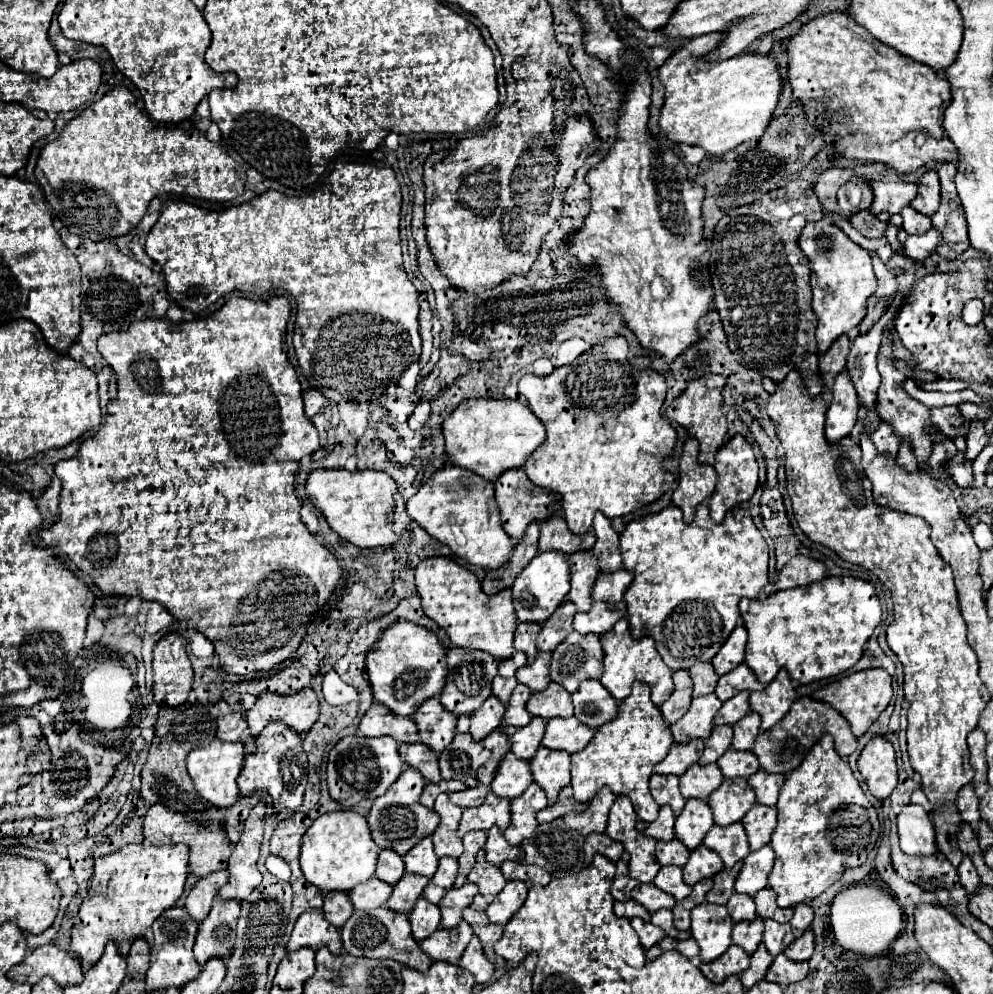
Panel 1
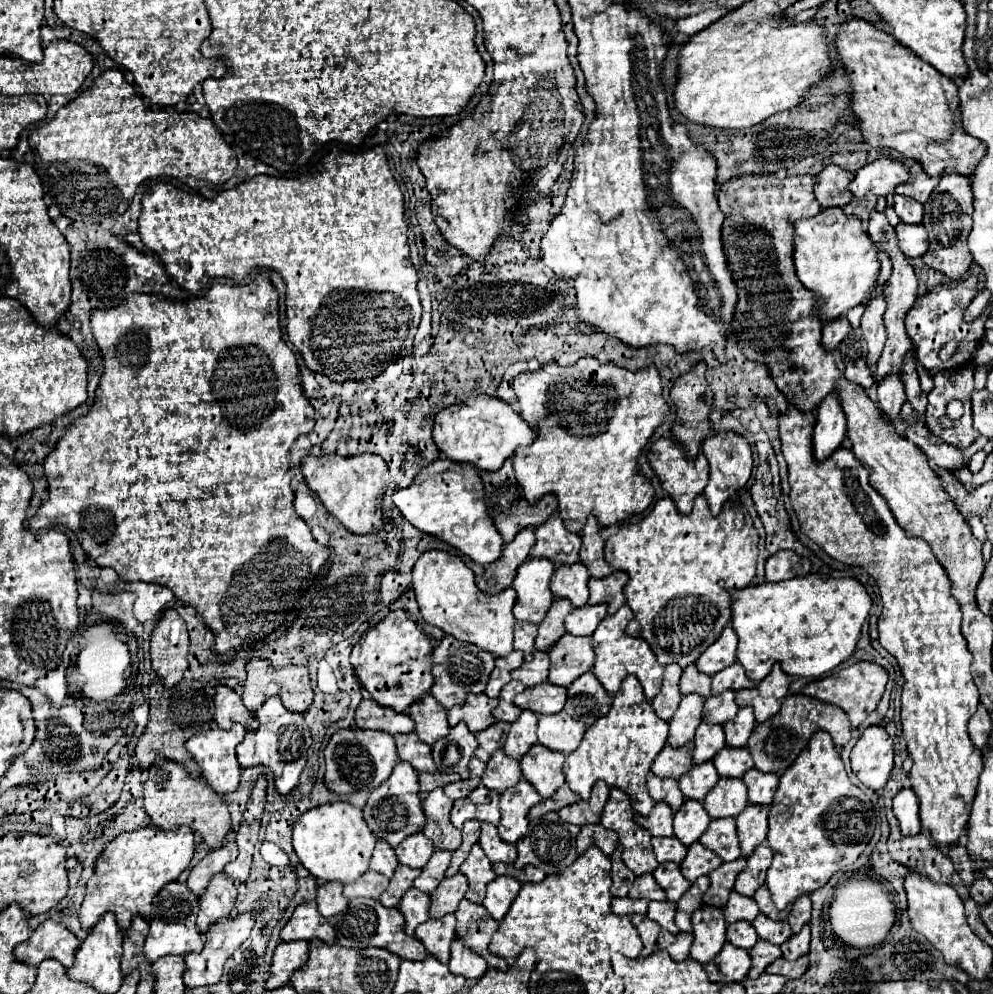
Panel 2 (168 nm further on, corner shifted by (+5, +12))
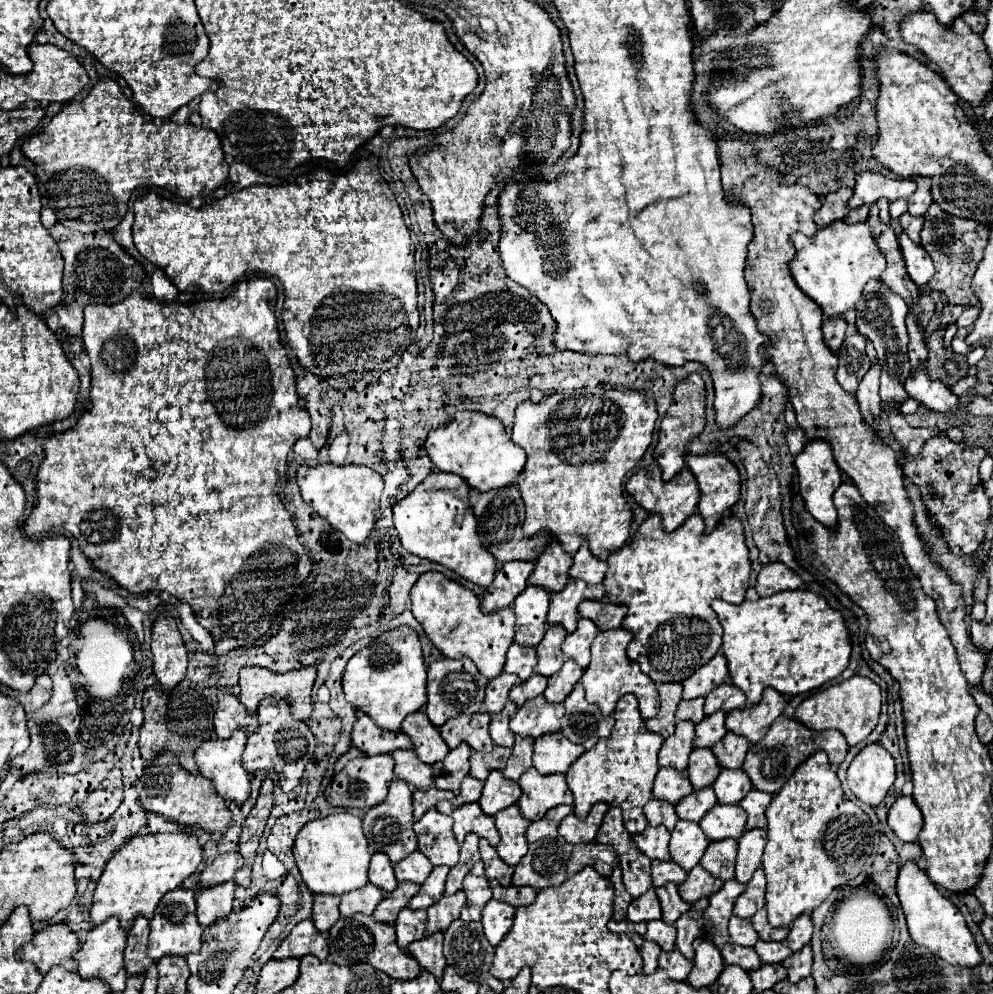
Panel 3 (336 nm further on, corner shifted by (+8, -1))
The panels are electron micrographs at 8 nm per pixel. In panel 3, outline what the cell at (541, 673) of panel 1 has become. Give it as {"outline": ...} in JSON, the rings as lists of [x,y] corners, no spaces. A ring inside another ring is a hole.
{"outline":[[[534,673],[534,675],[532,675],[530,679],[526,679],[524,683],[512,687],[510,699],[512,699],[518,707],[522,707],[526,701],[534,699],[536,695],[542,695],[542,693],[544,693],[544,687],[546,687],[546,677]]]}

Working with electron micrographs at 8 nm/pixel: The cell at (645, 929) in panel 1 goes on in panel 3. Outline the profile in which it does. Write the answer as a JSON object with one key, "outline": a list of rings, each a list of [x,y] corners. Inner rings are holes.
{"outline":[[[632,933],[630,939],[636,943],[636,947],[638,947],[642,959],[644,959],[644,969],[642,969],[642,971],[644,971],[646,975],[652,973],[652,971],[656,971],[656,967],[658,967],[656,959],[658,959],[658,955],[660,955],[660,945],[656,945],[656,943],[652,943],[652,941],[646,941],[644,937],[640,937],[640,935],[636,935],[636,933]]]}

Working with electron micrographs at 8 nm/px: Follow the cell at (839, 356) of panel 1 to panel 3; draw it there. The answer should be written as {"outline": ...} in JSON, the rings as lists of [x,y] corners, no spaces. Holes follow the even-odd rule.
{"outline":[[[840,317],[840,319],[826,319],[824,325],[822,325],[822,331],[824,331],[824,343],[832,349],[832,351],[838,351],[844,337],[846,337],[846,321]]]}

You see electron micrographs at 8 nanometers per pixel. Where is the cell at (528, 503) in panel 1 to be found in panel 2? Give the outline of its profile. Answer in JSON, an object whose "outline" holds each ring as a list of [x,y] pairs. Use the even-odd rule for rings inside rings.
{"outline":[[[507,460],[503,464],[503,468],[497,470],[497,472],[481,472],[481,480],[483,480],[483,486],[485,486],[483,500],[485,500],[485,506],[487,506],[487,514],[491,516],[493,524],[499,530],[499,534],[503,536],[505,544],[511,542],[519,530],[529,528],[529,526],[533,526],[533,528],[539,526],[539,522],[545,522],[557,510],[557,498],[551,496],[551,494],[543,496],[537,506],[531,506],[525,498],[521,498],[521,486],[513,476],[511,460]]]}

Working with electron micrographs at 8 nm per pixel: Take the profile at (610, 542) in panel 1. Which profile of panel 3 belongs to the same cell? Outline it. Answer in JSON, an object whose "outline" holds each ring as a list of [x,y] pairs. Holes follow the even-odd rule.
{"outline":[[[582,543],[582,547],[574,555],[574,565],[570,567],[570,577],[586,581],[586,599],[604,599],[604,573],[606,563],[594,557],[588,549],[588,543]]]}

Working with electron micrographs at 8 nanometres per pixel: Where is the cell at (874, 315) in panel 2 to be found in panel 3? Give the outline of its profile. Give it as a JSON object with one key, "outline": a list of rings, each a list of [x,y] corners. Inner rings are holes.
{"outline":[[[880,361],[872,363],[868,373],[864,375],[864,379],[858,385],[858,393],[856,399],[860,403],[860,413],[864,415],[866,423],[870,423],[874,427],[874,431],[878,431],[878,415],[880,415],[880,395],[878,395],[878,379],[880,379]]]}

